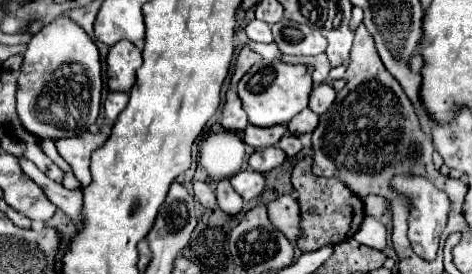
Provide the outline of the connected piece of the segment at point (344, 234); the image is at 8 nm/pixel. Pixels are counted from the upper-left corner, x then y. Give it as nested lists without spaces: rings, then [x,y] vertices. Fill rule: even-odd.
[[[305,157],[293,169],[293,187],[303,211],[303,239],[299,239],[297,247],[303,253],[317,251],[325,245],[337,245],[341,241],[351,239],[359,229],[361,221],[365,219],[363,201],[349,187],[345,187],[343,181],[313,175],[311,165],[313,165],[313,159]]]

